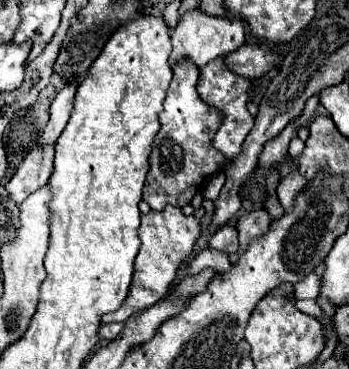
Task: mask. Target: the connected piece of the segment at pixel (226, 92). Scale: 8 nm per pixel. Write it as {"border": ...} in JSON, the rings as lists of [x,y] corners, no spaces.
{"border":[[[216,57],[214,61],[210,61],[208,65],[204,65],[200,69],[198,95],[206,105],[214,107],[222,115],[222,123],[220,123],[220,129],[216,131],[216,135],[212,139],[212,147],[218,149],[228,161],[240,155],[242,143],[254,125],[254,117],[246,109],[246,105],[250,101],[250,89],[252,87],[254,87],[254,83],[250,79],[246,79],[246,77],[242,77],[242,75],[238,75],[226,67],[224,57]]]}

